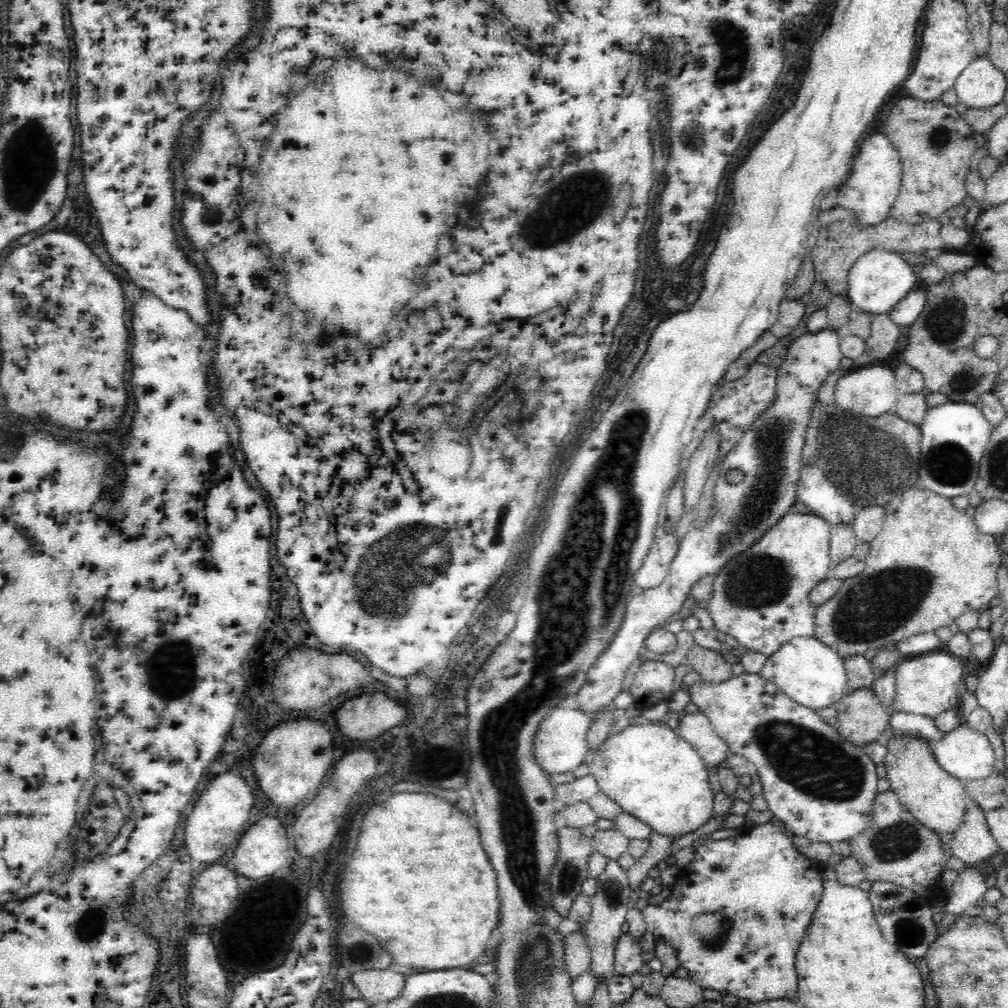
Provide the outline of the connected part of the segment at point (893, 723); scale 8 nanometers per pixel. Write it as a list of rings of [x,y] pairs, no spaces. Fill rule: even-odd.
[[[898,711],[890,713],[891,718],[881,734],[883,742],[887,742],[894,735],[914,735],[932,743],[942,740],[942,737],[948,733],[941,732],[932,718]]]

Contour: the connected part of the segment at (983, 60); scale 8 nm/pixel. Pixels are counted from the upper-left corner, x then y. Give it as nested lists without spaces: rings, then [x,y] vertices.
[[[979,56],[962,70],[955,81],[958,102],[979,109],[1000,104],[1007,90],[1004,74],[1004,71],[994,67],[988,56]]]

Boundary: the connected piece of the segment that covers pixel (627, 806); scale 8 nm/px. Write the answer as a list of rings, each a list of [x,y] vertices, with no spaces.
[[[651,721],[627,725],[620,732],[610,734],[596,750],[590,750],[585,756],[590,774],[594,775],[598,788],[610,800],[620,805],[622,811],[648,824],[653,832],[678,838],[698,830],[713,817],[714,792],[708,783],[708,769],[702,757],[694,747],[684,740],[675,730],[666,725]]]

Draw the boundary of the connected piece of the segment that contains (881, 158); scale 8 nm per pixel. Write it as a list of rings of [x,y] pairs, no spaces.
[[[874,134],[858,146],[851,164],[850,174],[837,188],[837,205],[855,214],[855,222],[861,226],[880,224],[889,216],[892,204],[898,196],[902,180],[902,165],[898,151],[884,134]]]

